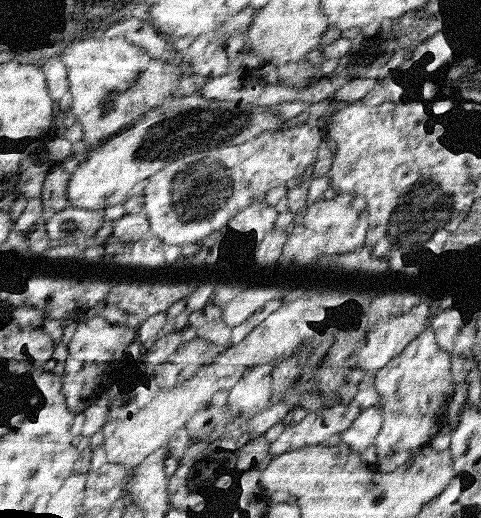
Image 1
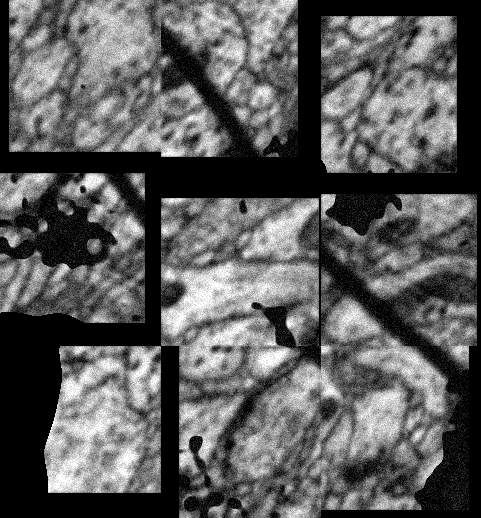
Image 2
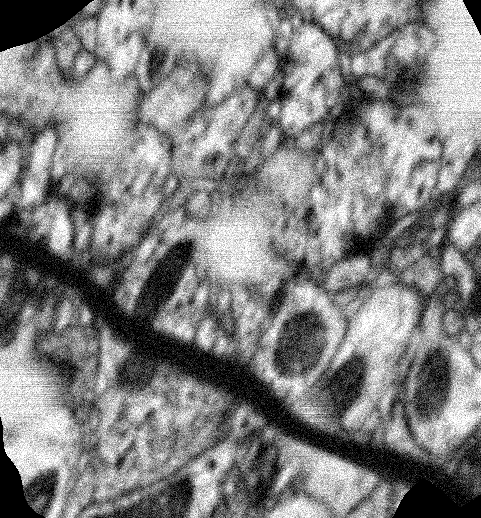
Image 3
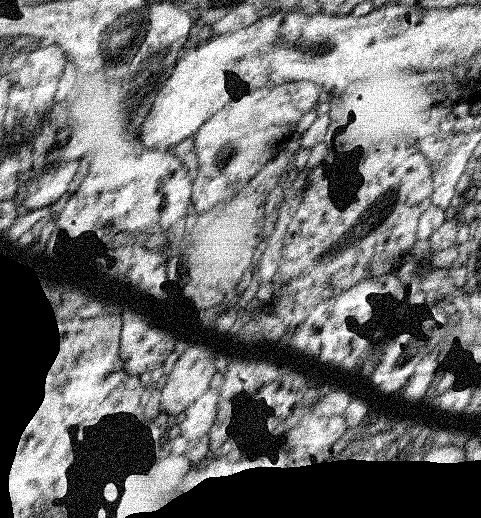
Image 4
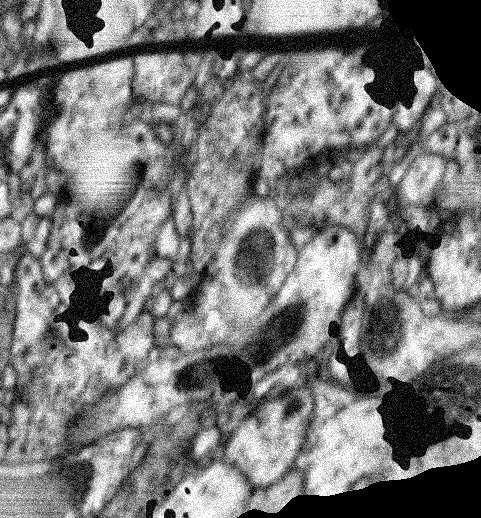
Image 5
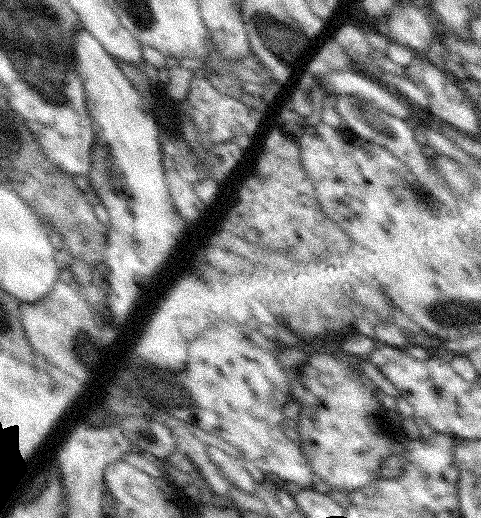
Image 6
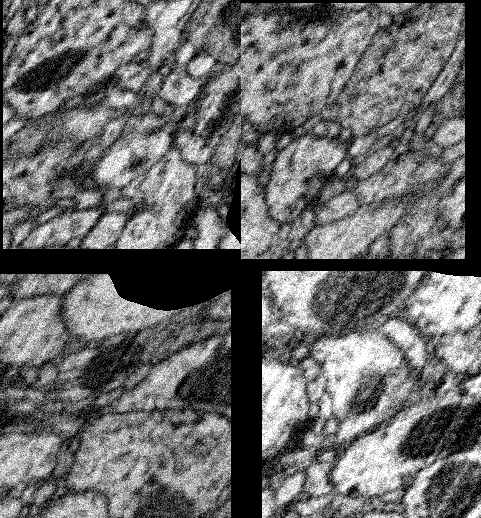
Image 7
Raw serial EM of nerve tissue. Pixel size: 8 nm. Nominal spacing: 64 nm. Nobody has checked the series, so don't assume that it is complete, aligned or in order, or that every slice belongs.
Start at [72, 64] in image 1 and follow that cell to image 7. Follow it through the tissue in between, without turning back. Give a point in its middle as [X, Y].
[368, 375]

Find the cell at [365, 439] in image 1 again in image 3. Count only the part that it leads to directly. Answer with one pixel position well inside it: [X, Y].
[35, 175]

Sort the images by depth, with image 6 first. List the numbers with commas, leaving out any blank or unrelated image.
6, 4, 2, 5, 3, 7, 1

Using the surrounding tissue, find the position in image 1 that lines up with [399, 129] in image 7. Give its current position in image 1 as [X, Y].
[188, 307]

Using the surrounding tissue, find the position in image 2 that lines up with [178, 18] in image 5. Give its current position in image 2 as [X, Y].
[87, 79]

